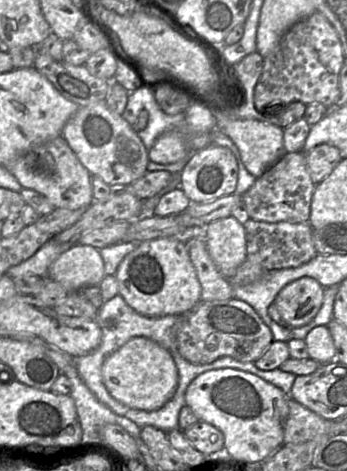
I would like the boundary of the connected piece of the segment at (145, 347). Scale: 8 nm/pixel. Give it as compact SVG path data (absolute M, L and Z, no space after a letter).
M134 337L110 354L103 362L102 378L115 400L143 411L163 407L174 396L178 386L178 372L170 352L145 337Z

